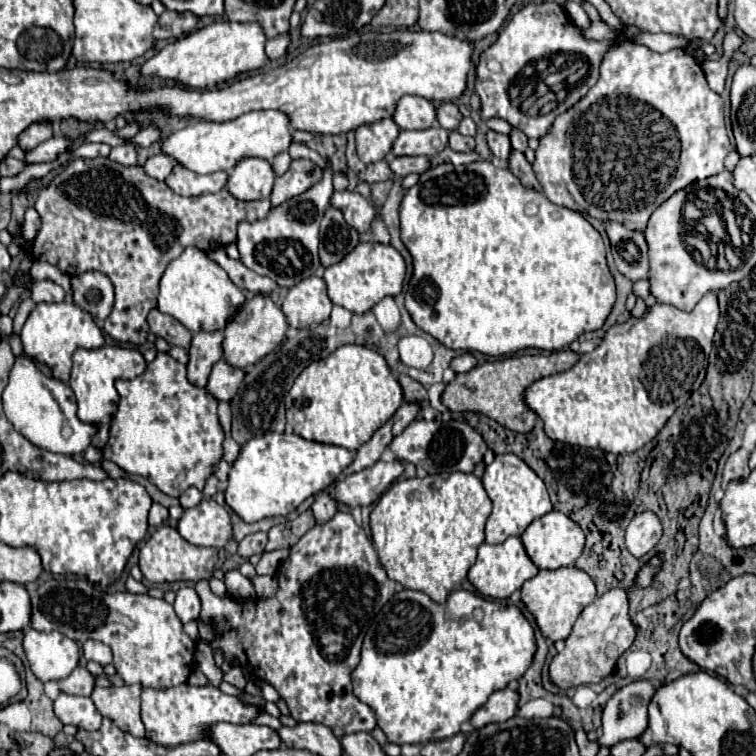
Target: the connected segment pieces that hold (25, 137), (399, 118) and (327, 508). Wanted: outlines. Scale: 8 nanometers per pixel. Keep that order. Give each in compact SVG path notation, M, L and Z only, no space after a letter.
M38 121L38 123L32 123L28 125L20 135L18 135L18 145L28 151L28 149L34 149L38 143L50 139L54 135L54 129L52 129L52 121Z
M406 95L398 101L392 119L400 129L428 129L436 125L436 107L424 97Z
M328 491L320 493L320 495L316 497L314 505L312 505L312 515L314 515L316 523L326 523L328 519L332 519L332 517L334 517L334 513L336 513L336 511L338 511L336 501L332 501L332 499L328 497Z

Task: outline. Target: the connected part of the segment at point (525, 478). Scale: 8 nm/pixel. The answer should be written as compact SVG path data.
M512 453L496 455L494 461L486 467L482 483L494 503L494 509L486 521L486 543L502 543L506 537L522 535L534 519L552 511L544 481L520 457Z

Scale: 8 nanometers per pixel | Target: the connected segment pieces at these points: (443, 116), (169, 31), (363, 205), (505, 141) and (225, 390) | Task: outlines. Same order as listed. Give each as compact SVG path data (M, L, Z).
M442 103L438 107L438 123L448 129L448 131L454 131L462 121L462 113L458 111L458 107L454 103Z
M164 11L158 17L158 23L154 27L154 39L170 39L170 37L182 37L196 29L198 17L194 13L176 13L176 11Z
M334 191L330 197L330 205L340 209L346 223L358 233L366 233L372 219L376 217L376 207L372 207L372 203L356 191Z
M488 131L486 139L488 139L488 147L494 153L494 157L506 161L508 155L510 155L510 139L508 139L508 135L502 135L502 133L496 133L496 131Z
M218 361L214 367L212 367L212 373L208 377L208 383L206 383L206 391L216 397L218 401L230 401L240 383L244 379L244 371L242 369L234 369L230 365L226 365L226 361Z

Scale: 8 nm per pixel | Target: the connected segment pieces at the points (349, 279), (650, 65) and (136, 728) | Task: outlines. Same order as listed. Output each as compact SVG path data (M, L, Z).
M374 241L358 243L342 261L324 269L324 281L328 287L328 297L334 305L346 307L352 313L370 311L382 297L398 295L402 291L406 275L406 263L392 245L382 245Z
M624 43L620 47L614 47L606 53L602 67L600 67L600 79L598 83L586 93L586 97L582 97L572 109L568 109L564 115L560 115L554 125L552 131L540 139L540 147L536 149L536 161L534 161L534 175L540 183L540 187L544 189L546 197L560 207L596 217L600 221L618 221L622 223L626 229L634 229L634 231L644 231L646 223L650 219L650 215L654 213L654 209L658 209L666 199L670 199L676 191L684 189L686 185L698 181L698 179L706 179L710 175L716 175L720 171L724 171L724 157L732 151L730 139L726 135L726 125L724 125L724 111L722 111L722 97L718 93L714 93L708 83L706 77L700 69L700 65L694 61L694 57L690 57L684 49L672 49L668 53L654 53L644 45L632 45L632 43Z
M122 685L122 687L94 687L92 701L102 717L108 717L122 731L144 737L144 723L140 719L140 693L142 685Z

